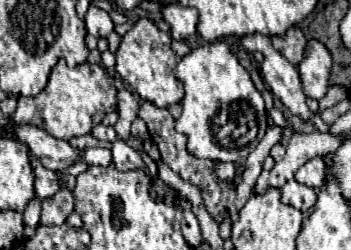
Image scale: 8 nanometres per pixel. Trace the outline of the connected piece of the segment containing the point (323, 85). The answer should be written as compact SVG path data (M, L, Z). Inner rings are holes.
M310 40L304 48L304 60L298 64L304 94L308 98L322 98L328 90L332 58L326 46L318 40Z

